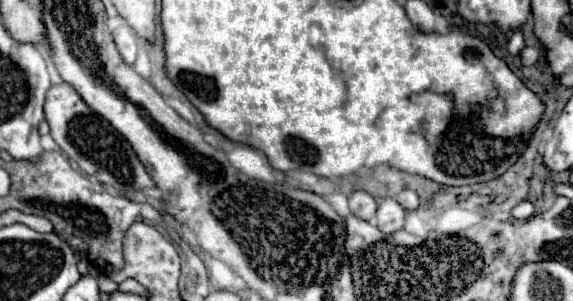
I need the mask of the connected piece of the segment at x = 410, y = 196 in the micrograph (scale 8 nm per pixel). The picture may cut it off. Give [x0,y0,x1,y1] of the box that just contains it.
[397,189,419,211]

